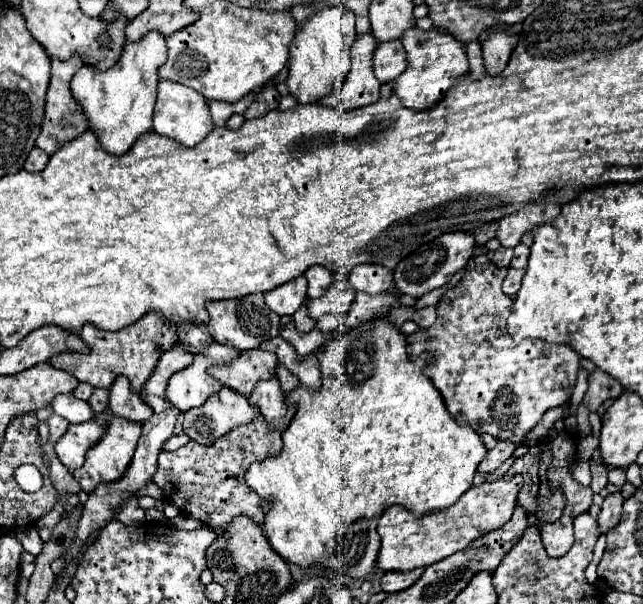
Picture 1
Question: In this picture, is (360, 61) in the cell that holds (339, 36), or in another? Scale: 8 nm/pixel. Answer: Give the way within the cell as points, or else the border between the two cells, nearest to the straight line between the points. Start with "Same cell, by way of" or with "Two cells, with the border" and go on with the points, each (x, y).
Two cells, with the border (334, 91), (337, 91), (340, 85), (343, 85), (344, 77), (347, 77), (348, 69), (350, 69), (350, 49), (356, 35), (358, 35)

